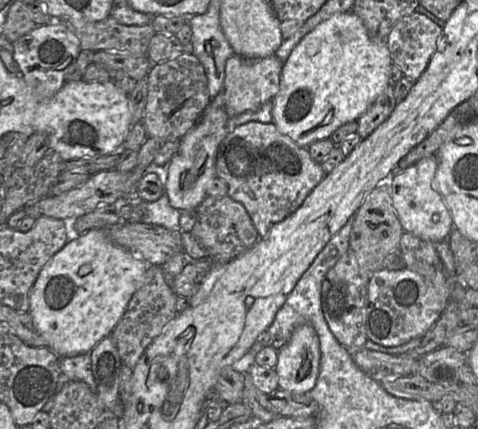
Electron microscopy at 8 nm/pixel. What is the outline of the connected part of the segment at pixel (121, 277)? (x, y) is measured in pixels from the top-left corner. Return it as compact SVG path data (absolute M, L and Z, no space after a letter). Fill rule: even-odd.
M103 228L91 229L67 241L42 267L30 291L29 313L36 330L46 340L47 347L60 358L91 352L103 338L111 335L123 317L132 296L145 280L147 263L114 243ZM84 264L91 266L91 272L80 276L78 270Z

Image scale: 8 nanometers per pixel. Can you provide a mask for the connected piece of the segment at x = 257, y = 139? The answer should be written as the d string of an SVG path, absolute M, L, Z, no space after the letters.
M250 121L230 129L217 152L216 177L227 183L228 196L245 207L260 238L266 237L274 224L297 210L326 175L321 163L311 158L308 149L280 132L274 122Z

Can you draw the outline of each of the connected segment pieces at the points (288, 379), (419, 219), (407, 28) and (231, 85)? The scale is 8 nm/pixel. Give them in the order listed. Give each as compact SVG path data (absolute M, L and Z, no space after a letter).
M309 324L298 326L287 343L279 349L275 367L279 388L305 394L315 386L320 372L319 338Z
M436 155L423 158L393 175L391 183L393 207L404 231L433 243L446 240L454 228L452 216L434 183L437 166Z
M417 11L402 17L394 25L386 38L386 44L390 51L392 62L401 69L404 77L416 81L422 75L437 49L441 34L442 28Z
M238 54L231 55L225 65L223 84L224 109L229 117L246 111L257 110L264 102L274 100L280 90L283 62L276 54L264 58L247 58Z

